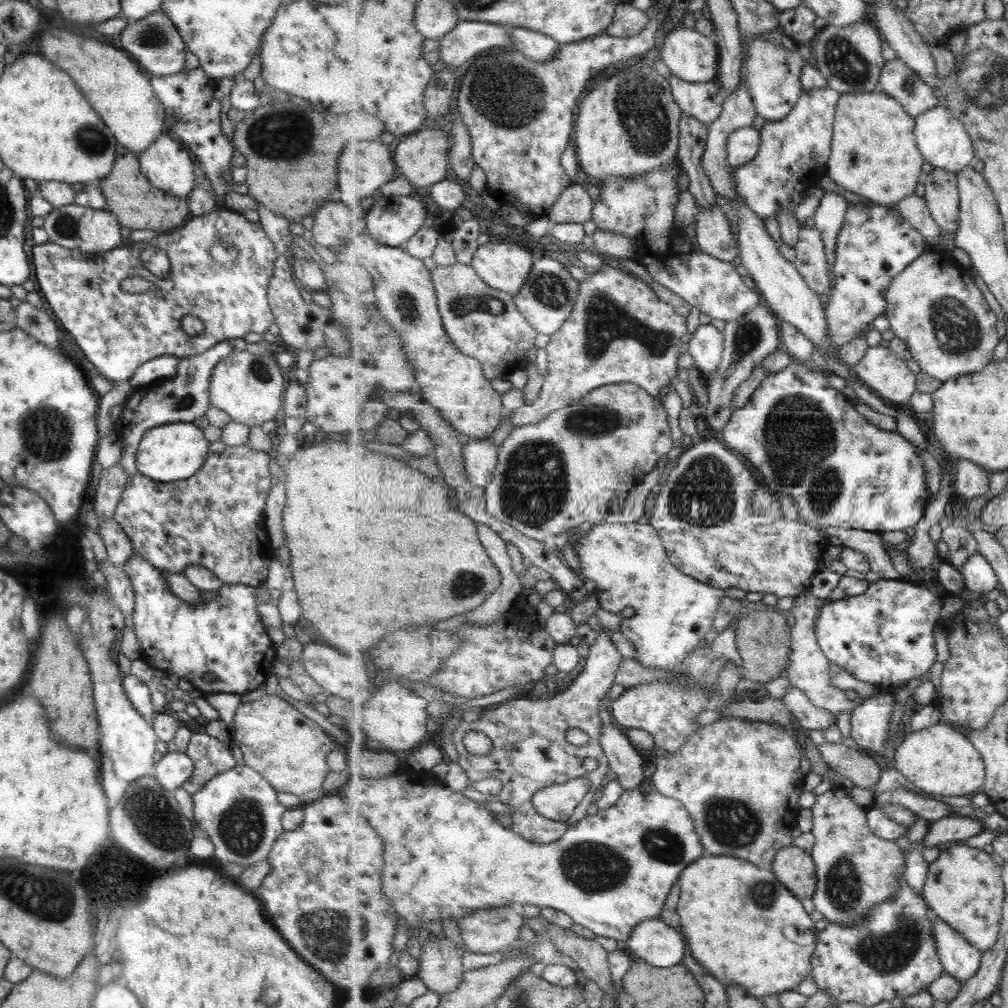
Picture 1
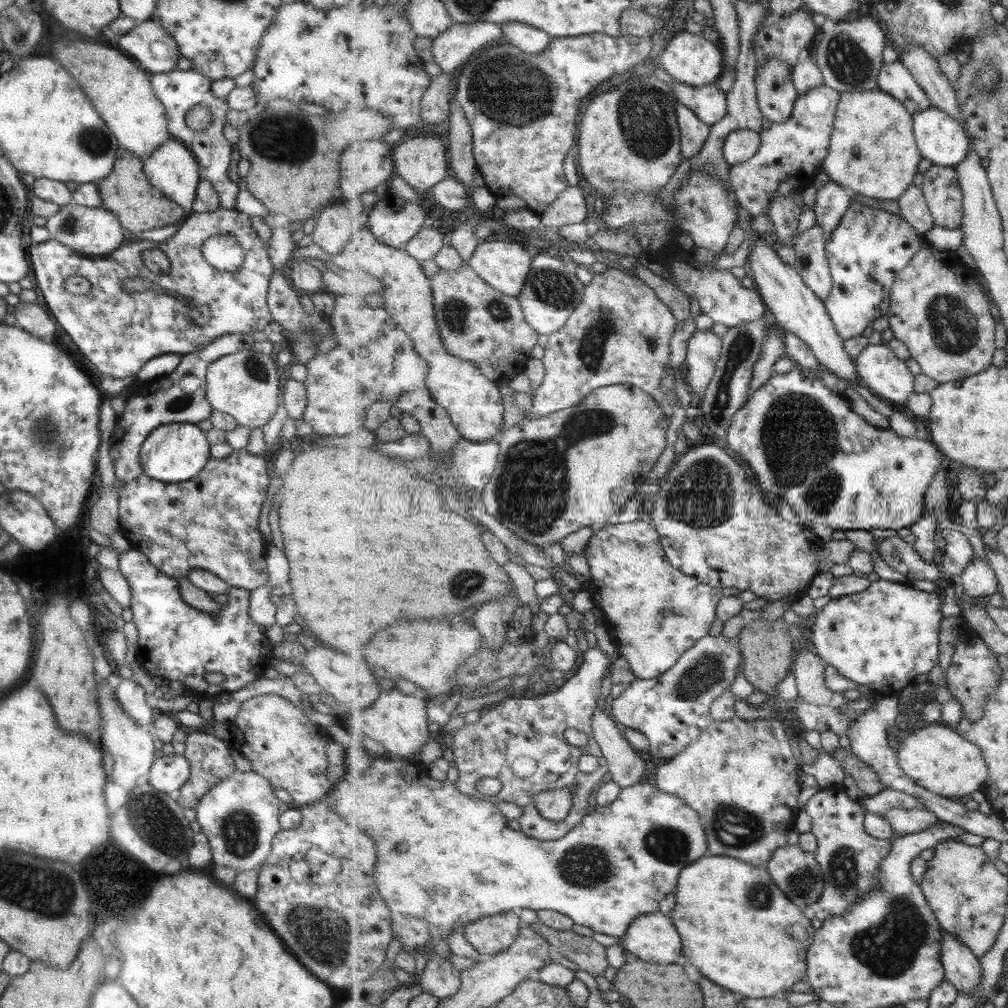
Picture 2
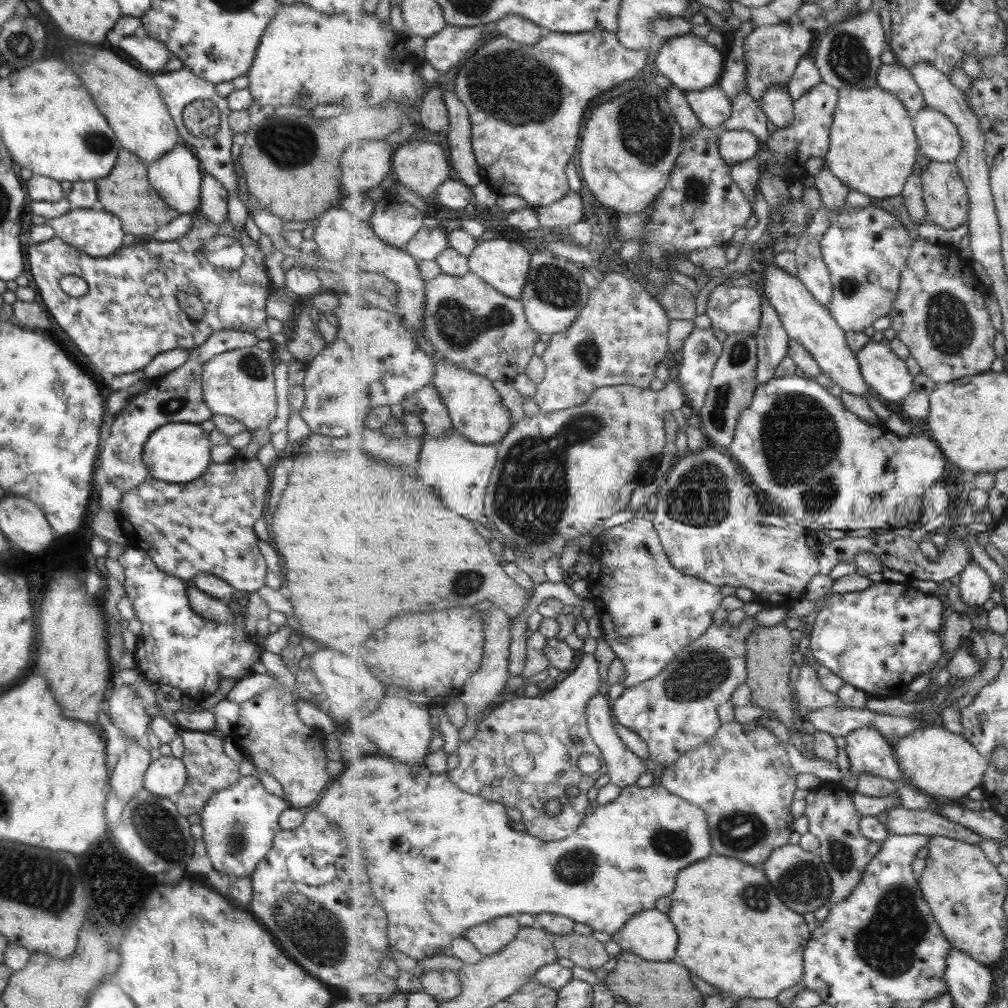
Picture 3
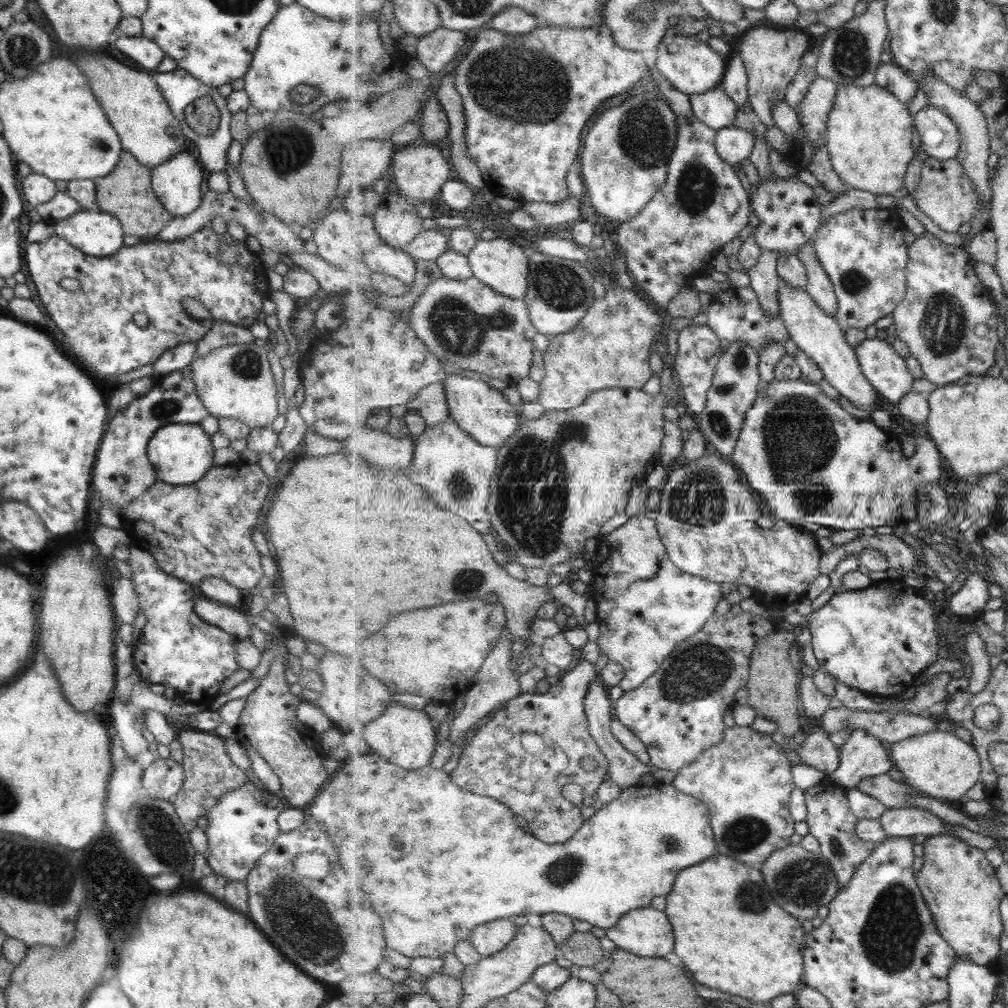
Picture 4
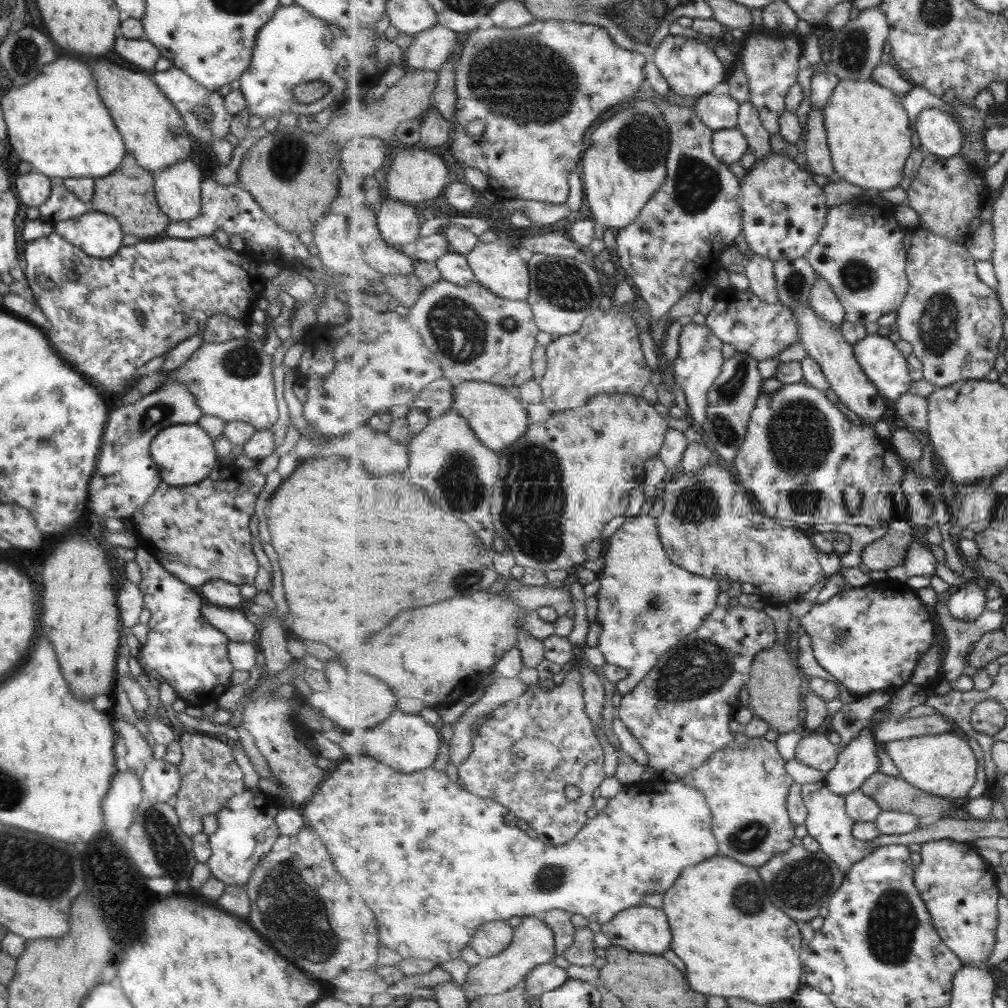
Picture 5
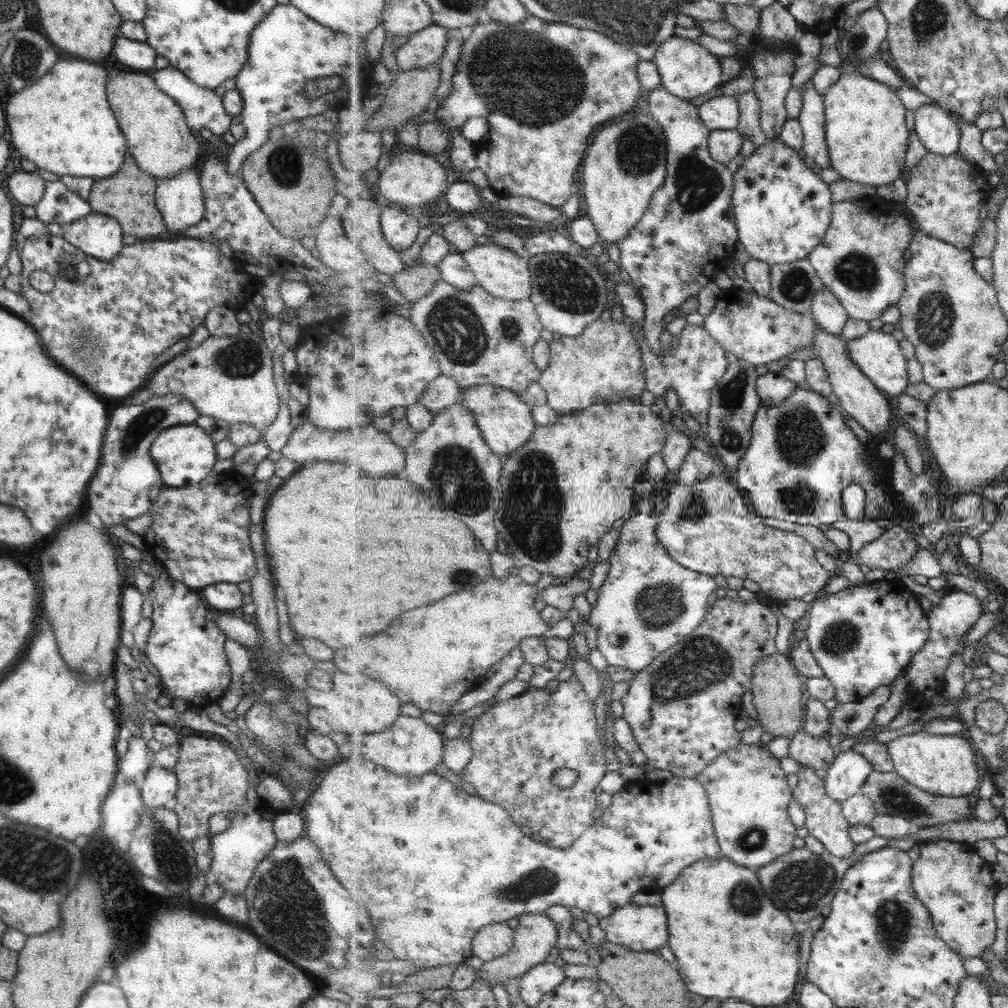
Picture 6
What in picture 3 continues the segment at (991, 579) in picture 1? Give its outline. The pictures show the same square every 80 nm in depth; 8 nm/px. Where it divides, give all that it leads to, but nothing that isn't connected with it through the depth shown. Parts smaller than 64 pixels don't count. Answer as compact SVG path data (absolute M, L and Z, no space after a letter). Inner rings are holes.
M971 562L960 574L958 586L962 602L972 607L983 607L987 600L991 600L993 590L997 589L1000 583L993 583L989 574L978 563Z

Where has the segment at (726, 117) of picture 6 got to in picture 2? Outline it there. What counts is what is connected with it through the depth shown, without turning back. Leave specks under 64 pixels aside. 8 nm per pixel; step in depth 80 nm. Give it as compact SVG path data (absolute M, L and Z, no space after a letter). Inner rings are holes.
M675 80L674 91L677 100L687 105L709 126L728 116L728 93L717 84L689 86Z

